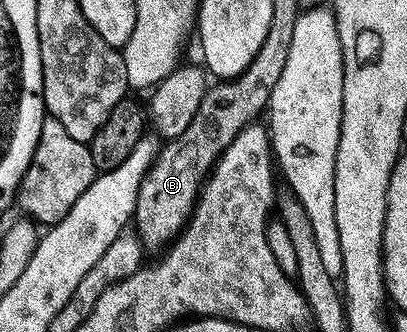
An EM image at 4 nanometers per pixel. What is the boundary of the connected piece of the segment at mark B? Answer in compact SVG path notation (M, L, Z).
M272 25L264 39L264 47L256 51L256 59L238 77L219 80L206 90L204 99L200 99L200 108L196 111L188 131L184 135L169 138L159 148L157 157L144 175L138 188L138 198L132 218L133 228L141 248L162 251L181 233L190 220L190 212L198 202L198 192L210 175L210 170L218 161L219 155L240 135L246 125L255 120L258 112L265 110L270 96L280 80L280 71L284 71L284 62L288 59L288 43L292 41L292 27Z

